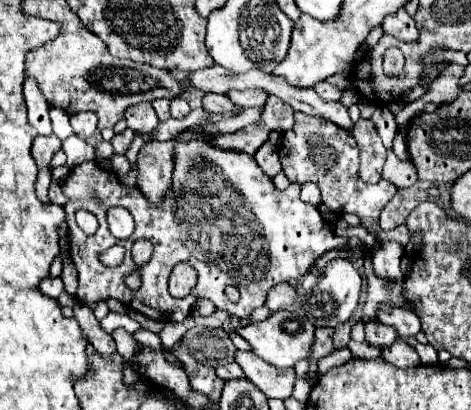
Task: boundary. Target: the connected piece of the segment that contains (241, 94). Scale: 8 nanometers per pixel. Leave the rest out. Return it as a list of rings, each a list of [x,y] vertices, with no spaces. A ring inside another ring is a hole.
[[[248,88],[248,90],[230,90],[228,98],[232,100],[232,104],[240,106],[240,108],[258,108],[260,112],[264,110],[266,98],[270,94],[266,90],[260,88]]]

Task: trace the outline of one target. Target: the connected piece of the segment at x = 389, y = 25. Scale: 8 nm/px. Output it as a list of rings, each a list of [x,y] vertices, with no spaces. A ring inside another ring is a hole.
[[[404,8],[394,14],[388,14],[382,22],[382,28],[386,34],[392,34],[394,38],[400,38],[404,42],[418,38],[418,28],[416,28],[412,16]]]

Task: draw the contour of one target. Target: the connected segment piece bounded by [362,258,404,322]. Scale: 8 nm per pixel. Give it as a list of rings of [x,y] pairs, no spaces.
[[[370,258],[364,260],[364,274],[368,278],[368,296],[366,296],[366,304],[362,306],[362,314],[364,314],[364,322],[376,318],[376,306],[380,302],[386,302],[388,306],[402,306],[404,304],[404,296],[400,294],[402,290],[402,280],[398,284],[390,284],[388,280],[376,278],[372,274],[372,264]]]

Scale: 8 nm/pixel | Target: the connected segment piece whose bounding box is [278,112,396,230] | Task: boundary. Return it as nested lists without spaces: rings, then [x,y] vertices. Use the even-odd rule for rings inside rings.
[[[302,112],[294,114],[294,126],[282,134],[280,142],[280,162],[284,174],[290,182],[304,184],[314,182],[322,192],[322,202],[338,214],[350,212],[362,220],[362,226],[368,230],[376,230],[378,216],[382,208],[394,198],[396,186],[384,178],[376,184],[368,184],[358,176],[360,168],[360,148],[348,130],[326,122],[324,118],[314,118]]]

